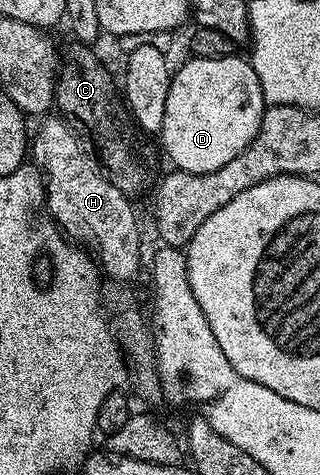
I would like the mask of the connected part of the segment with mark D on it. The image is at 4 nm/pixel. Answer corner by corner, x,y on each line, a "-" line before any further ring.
233,53
226,57
205,59
192,57
189,58
189,63
175,68
166,96
165,117
158,134
158,139
164,142
164,151
175,170
210,173
214,169
222,169
226,161
238,157
238,153
242,153
242,149
246,149
254,141
266,104
258,73
254,73
247,58
239,59
238,55

